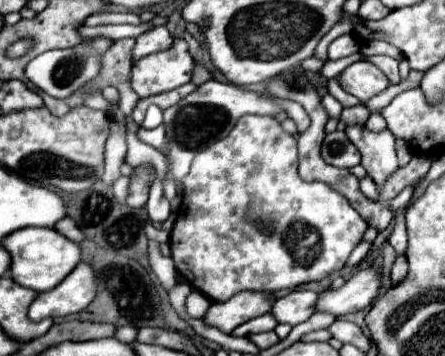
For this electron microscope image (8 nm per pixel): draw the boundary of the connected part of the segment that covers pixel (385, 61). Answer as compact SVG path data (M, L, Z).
M384 55L370 56L368 60L370 60L372 64L376 64L382 72L386 72L386 76L388 76L388 80L390 80L392 84L398 84L400 82L401 78L398 60Z

